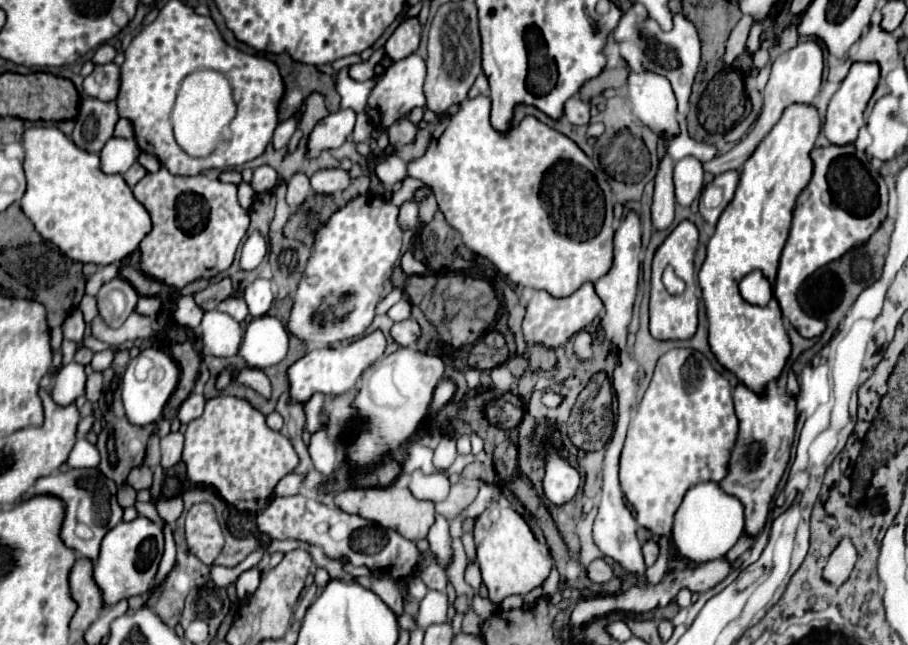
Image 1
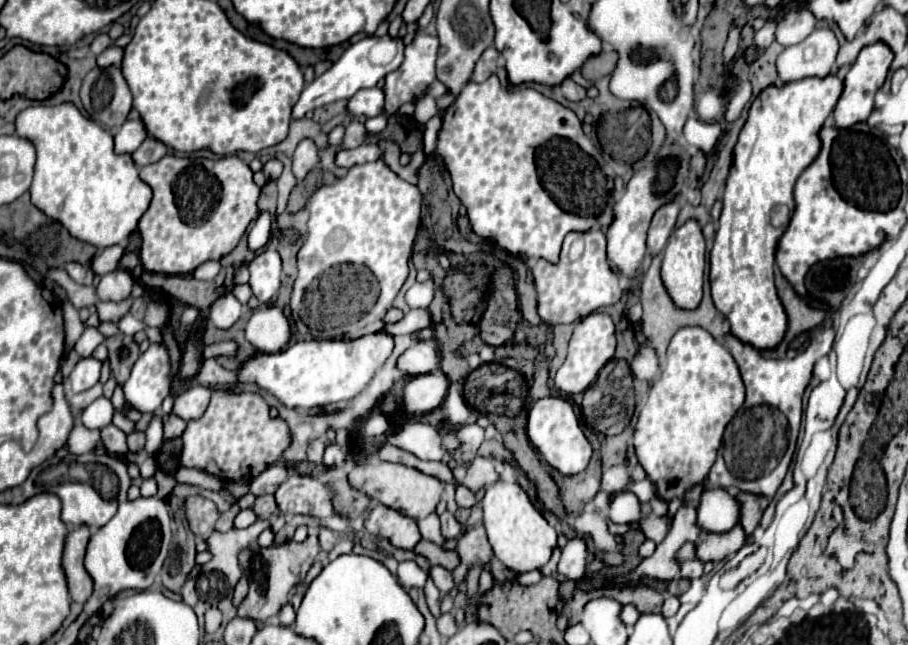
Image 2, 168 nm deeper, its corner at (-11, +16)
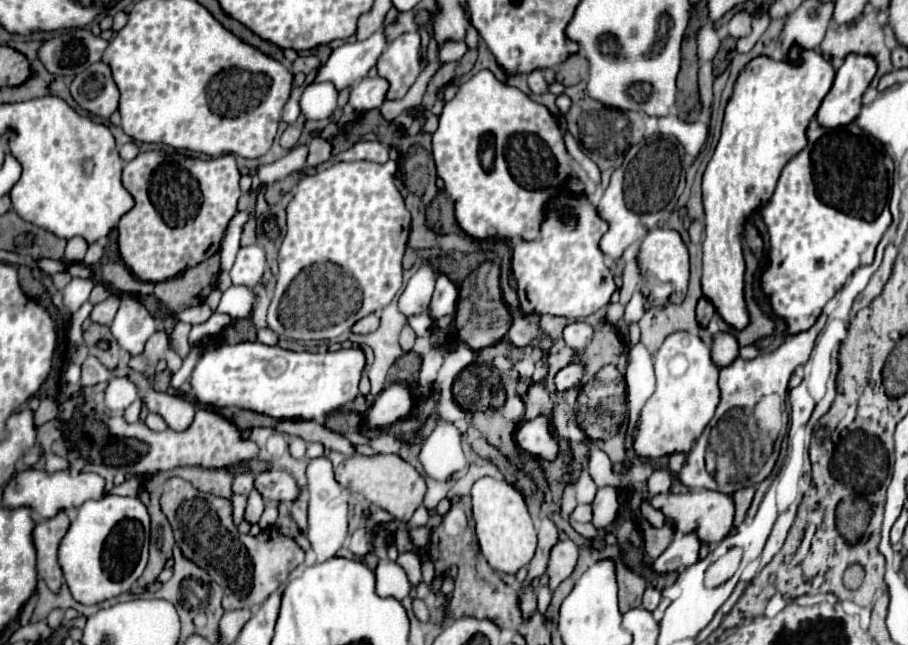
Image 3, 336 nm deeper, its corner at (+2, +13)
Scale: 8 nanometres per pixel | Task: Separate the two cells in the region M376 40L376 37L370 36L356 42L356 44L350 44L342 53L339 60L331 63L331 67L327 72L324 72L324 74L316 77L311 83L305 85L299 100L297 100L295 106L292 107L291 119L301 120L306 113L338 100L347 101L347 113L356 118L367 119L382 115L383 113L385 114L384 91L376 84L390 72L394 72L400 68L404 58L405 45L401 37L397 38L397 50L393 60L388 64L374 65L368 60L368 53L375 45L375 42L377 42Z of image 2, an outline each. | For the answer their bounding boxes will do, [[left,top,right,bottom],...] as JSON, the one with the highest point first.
[[291,36,405,120],[346,86,385,119]]

